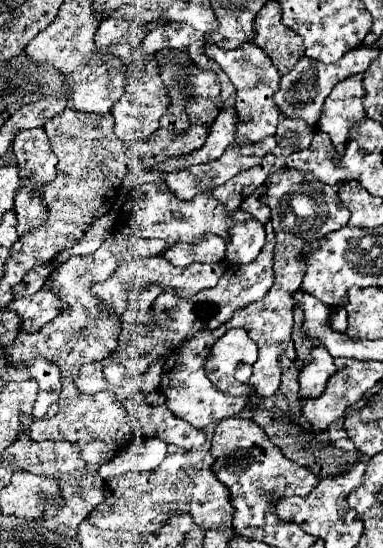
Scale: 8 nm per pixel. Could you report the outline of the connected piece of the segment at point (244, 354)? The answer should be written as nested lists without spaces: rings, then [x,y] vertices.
[[[242,328],[228,330],[214,346],[212,356],[206,360],[206,374],[212,384],[230,394],[250,394],[246,384],[236,382],[234,370],[238,364],[254,364],[256,362],[256,344]]]

